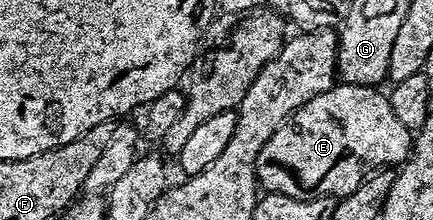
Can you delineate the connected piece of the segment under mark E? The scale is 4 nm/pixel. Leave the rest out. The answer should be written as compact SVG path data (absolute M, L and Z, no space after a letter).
M336 83L329 91L309 99L259 149L255 159L255 180L260 190L279 193L293 200L308 201L314 197L338 199L348 197L368 173L384 167L398 167L411 154L412 130L406 129L393 115L390 96L373 85Z

